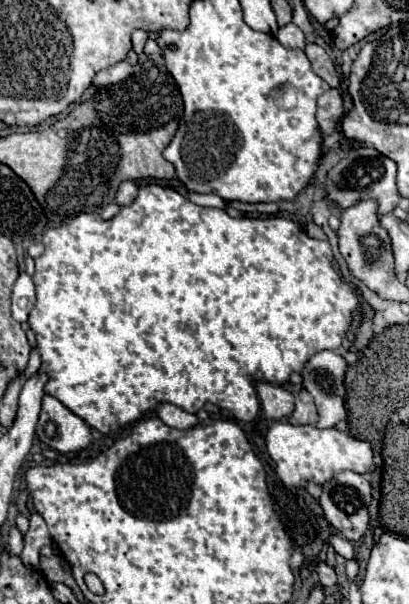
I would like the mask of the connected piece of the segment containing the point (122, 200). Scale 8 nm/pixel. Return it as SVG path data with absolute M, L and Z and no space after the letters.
M123 181L123 183L119 185L115 203L117 203L119 207L125 207L125 205L131 205L135 197L137 197L137 185L135 185L133 181Z

